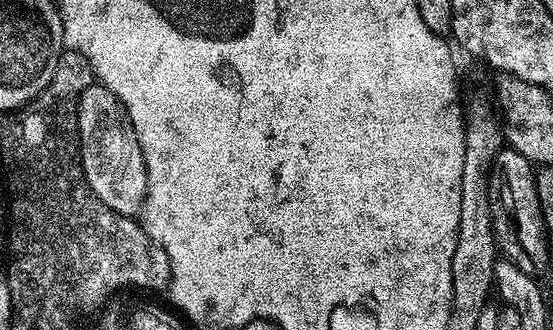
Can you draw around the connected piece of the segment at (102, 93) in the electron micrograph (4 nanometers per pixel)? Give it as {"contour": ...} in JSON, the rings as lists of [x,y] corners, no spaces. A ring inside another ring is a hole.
{"contour":[[[100,83],[88,85],[77,101],[77,135],[81,170],[85,172],[85,181],[91,187],[93,194],[103,203],[107,203],[107,207],[111,207],[111,211],[122,213],[124,217],[133,217],[140,214],[143,208],[147,175],[139,139],[131,127],[131,119],[128,115],[123,115],[125,108],[119,107],[120,102],[121,100],[107,86]]]}

